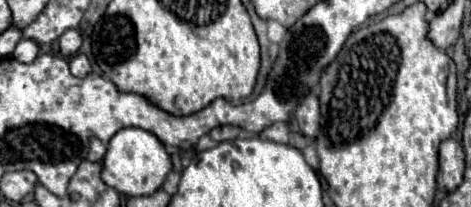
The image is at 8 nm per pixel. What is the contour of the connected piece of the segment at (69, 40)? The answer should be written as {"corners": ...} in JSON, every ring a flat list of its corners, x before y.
{"corners":[[70,29,70,31,64,31,58,39,60,43,60,53,64,57,70,57,70,55,76,55,80,45,82,45,82,35,78,29]]}

